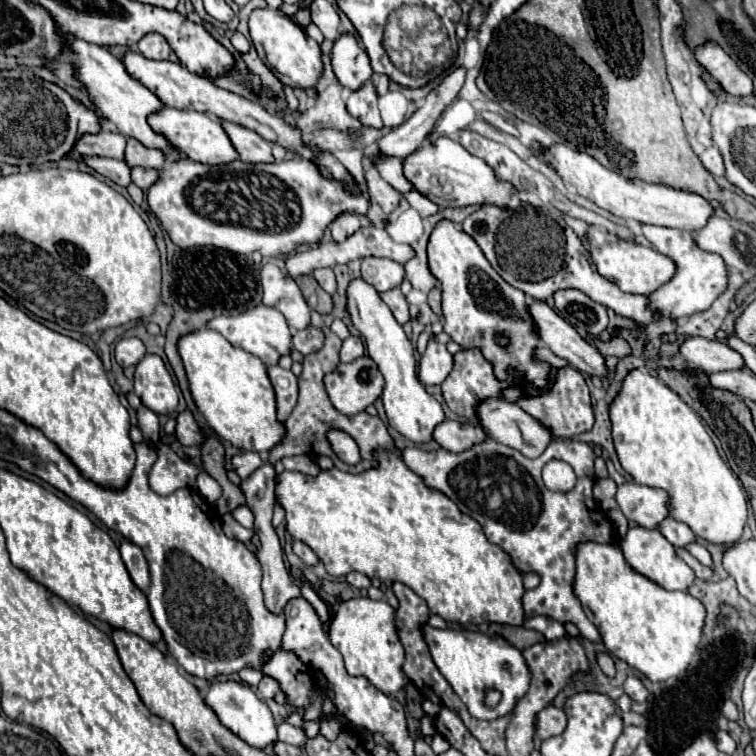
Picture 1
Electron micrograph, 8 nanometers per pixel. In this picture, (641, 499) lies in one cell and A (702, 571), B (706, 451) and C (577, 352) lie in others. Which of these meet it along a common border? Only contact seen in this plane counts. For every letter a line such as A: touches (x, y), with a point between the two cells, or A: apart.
A: apart
B: touches (656, 488)
C: apart

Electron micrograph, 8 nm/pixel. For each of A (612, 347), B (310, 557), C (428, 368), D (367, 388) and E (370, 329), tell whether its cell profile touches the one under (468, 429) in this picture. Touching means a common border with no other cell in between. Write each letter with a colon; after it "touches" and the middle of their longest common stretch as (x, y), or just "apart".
A: apart
B: apart
C: apart
D: apart
E: touches (435, 427)

